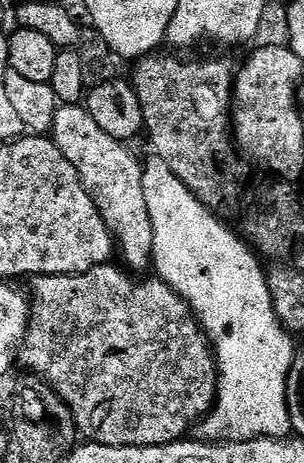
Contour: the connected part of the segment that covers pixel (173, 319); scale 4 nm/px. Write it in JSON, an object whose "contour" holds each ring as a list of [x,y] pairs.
{"contour":[[[112,265],[96,266],[87,274],[50,274],[35,279],[36,298],[34,294],[28,335],[25,336],[18,355],[19,365],[32,370],[28,372],[43,378],[55,390],[57,396],[72,409],[72,419],[76,422],[77,431],[93,443],[110,446],[158,446],[178,442],[189,433],[187,430],[196,421],[197,425],[216,405],[218,371],[212,343],[182,295],[176,294],[171,287],[161,282],[159,277],[150,276],[145,282],[135,282],[136,278],[131,273],[125,272],[119,265]]]}

